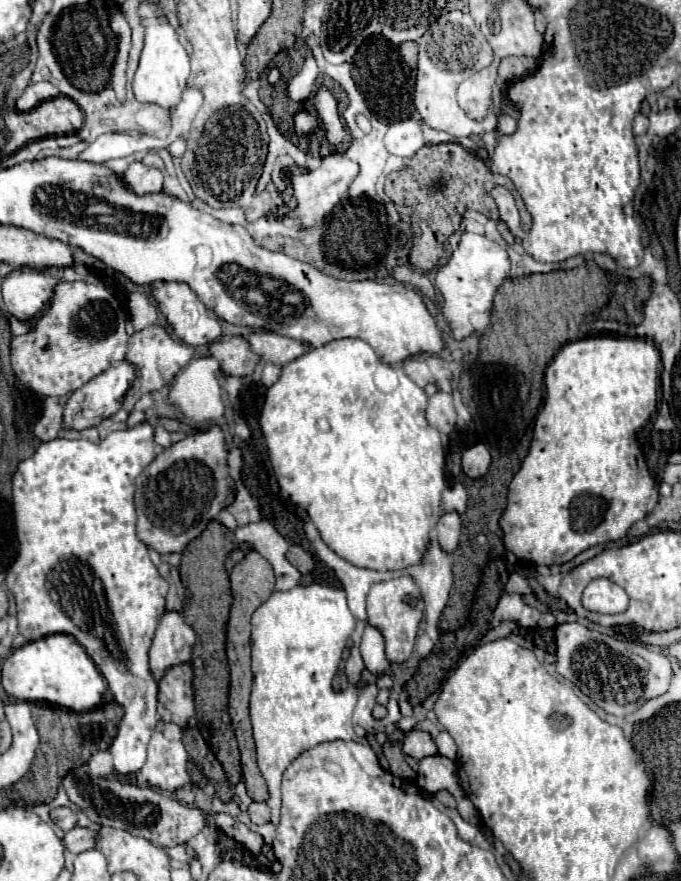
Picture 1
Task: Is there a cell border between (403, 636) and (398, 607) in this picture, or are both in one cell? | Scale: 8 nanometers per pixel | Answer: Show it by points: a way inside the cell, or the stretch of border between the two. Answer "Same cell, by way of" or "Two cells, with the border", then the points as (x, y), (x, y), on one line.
Same cell, by way of (396, 626)

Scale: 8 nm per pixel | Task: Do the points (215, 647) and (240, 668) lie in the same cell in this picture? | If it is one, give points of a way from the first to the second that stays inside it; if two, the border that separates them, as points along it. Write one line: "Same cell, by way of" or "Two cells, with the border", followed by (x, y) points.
Two cells, with the border (229, 569), (233, 604), (231, 605), (226, 634), (226, 654), (230, 667), (228, 712), (239, 748)

